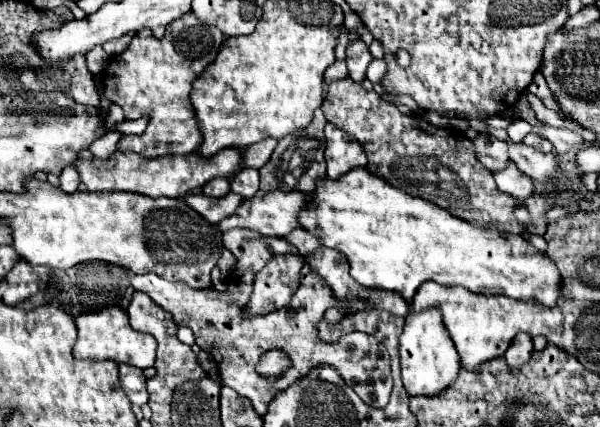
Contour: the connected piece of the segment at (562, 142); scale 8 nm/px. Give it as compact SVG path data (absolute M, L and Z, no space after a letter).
M542 125L540 135L544 139L548 139L558 153L568 153L570 149L574 149L574 147L578 147L582 143L580 135L576 135L576 133L568 131L568 129L556 129L556 127L550 127L550 125Z

